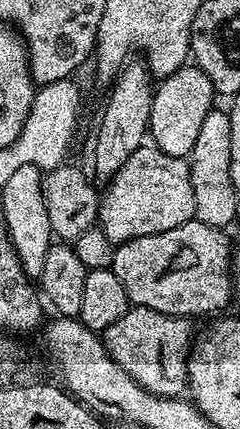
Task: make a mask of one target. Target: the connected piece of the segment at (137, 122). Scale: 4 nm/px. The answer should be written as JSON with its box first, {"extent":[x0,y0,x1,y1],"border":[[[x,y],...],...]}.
{"extent":[91,60,153,180],"border":[[[139,60],[128,61],[127,65],[115,75],[110,83],[111,95],[103,106],[103,115],[99,118],[99,127],[95,130],[95,151],[91,158],[95,161],[96,179],[109,180],[121,172],[121,164],[145,144],[149,131],[149,112],[153,93],[153,75]]]}

